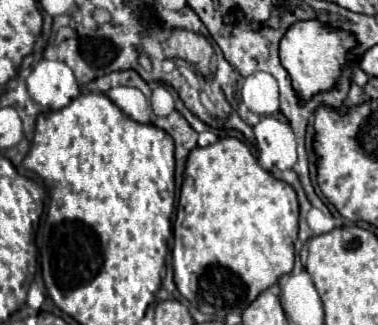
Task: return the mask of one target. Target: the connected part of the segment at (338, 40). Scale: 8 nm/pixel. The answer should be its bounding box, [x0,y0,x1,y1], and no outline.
[281,20,355,102]

